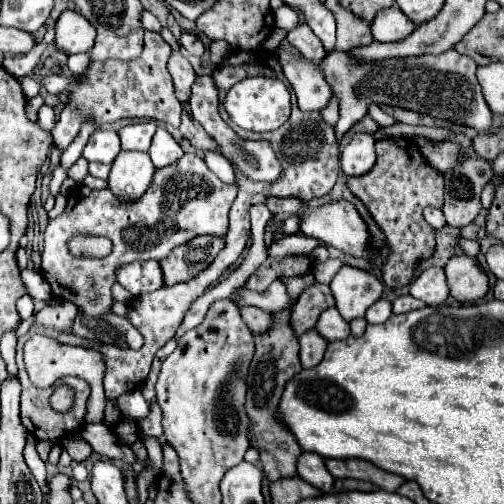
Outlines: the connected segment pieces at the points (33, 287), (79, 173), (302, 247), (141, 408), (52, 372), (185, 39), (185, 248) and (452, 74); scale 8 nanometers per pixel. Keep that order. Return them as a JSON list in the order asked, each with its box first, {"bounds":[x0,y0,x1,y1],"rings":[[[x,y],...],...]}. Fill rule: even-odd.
[{"bounds":[20,268,52,302],"rings":[[[22,268],[20,276],[22,276],[22,282],[26,286],[26,294],[32,300],[42,300],[44,302],[44,300],[52,298],[50,286],[48,286],[48,282],[44,280],[44,276],[38,270],[34,270],[34,268]]]},{"bounds":[68,158,88,182],"rings":[[[78,158],[78,162],[68,170],[68,176],[74,180],[74,182],[82,182],[88,174],[88,160],[86,158]]]},{"bounds":[269,235,320,258],"rings":[[[285,235],[282,240],[273,241],[269,249],[269,256],[273,258],[281,258],[287,255],[307,255],[314,248],[320,245],[319,240],[312,237]]]},{"bounds":[118,390,148,420],"rings":[[[132,390],[132,392],[120,394],[118,406],[122,410],[122,416],[124,418],[132,418],[132,420],[140,420],[148,412],[148,402],[140,394],[140,390]]]},{"bounds":[24,334,105,424],"rings":[[[36,334],[24,346],[24,364],[26,364],[26,372],[30,376],[30,382],[34,386],[38,386],[38,388],[52,386],[62,376],[78,376],[78,378],[84,378],[90,384],[91,388],[91,393],[86,404],[86,414],[84,414],[84,424],[102,422],[105,409],[105,393],[102,390],[104,364],[102,364],[100,352],[88,350],[88,348],[78,348],[78,346],[64,346],[64,344],[58,344],[56,340],[48,338],[48,336]]]},{"bounds":[180,34,204,56],"rings":[[[182,34],[180,44],[182,44],[182,48],[184,48],[188,54],[192,54],[192,56],[202,56],[202,54],[204,54],[204,44],[202,44],[194,34]]]},{"bounds":[160,236,224,286],"rings":[[[196,236],[178,246],[168,258],[160,260],[166,286],[184,282],[208,268],[222,248],[224,238],[220,236]]]},{"bounds":[322,50,492,140],"rings":[[[448,50],[440,56],[408,56],[380,62],[356,62],[348,52],[332,52],[322,60],[324,76],[340,100],[340,120],[336,124],[336,138],[340,140],[352,124],[368,114],[370,104],[398,106],[428,114],[454,124],[470,126],[480,134],[492,128],[492,112],[484,102],[480,84],[476,80],[476,62]]]}]

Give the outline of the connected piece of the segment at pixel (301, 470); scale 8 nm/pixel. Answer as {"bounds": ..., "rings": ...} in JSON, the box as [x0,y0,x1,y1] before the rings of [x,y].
{"bounds":[296,452,334,492],"rings":[[[302,452],[296,464],[296,472],[302,480],[308,480],[312,486],[316,486],[322,492],[332,492],[334,478],[326,470],[324,458],[316,456],[314,452]]]}

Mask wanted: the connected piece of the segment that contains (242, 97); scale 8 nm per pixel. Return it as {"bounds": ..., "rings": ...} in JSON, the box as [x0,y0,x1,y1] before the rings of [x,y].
{"bounds":[224,76,290,132],"rings":[[[266,76],[244,78],[228,90],[224,98],[224,108],[230,120],[240,128],[252,132],[272,132],[280,128],[290,116],[290,90],[278,78],[266,78]]]}

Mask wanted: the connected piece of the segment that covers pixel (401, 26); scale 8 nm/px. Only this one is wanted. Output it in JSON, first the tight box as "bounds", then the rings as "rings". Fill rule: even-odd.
{"bounds":[370,6,414,42],"rings":[[[392,6],[392,8],[380,10],[376,18],[370,22],[370,28],[372,28],[374,40],[398,42],[414,30],[414,24],[404,16],[404,12],[400,12],[398,6]]]}

